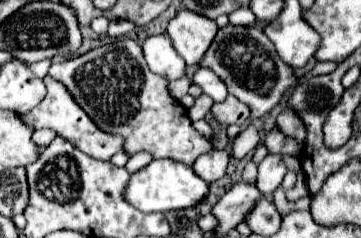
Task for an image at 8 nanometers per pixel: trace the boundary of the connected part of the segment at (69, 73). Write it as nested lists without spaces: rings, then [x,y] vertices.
[[[119,39],[75,59],[57,61],[49,75],[67,87],[101,131],[125,139],[129,157],[147,151],[151,157],[169,157],[191,167],[199,155],[213,149],[211,141],[193,129],[187,109],[169,95],[167,81],[147,69],[141,45],[133,39]]]

